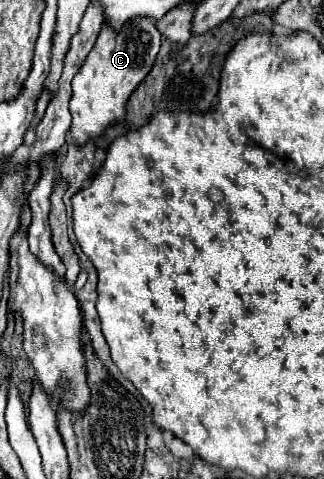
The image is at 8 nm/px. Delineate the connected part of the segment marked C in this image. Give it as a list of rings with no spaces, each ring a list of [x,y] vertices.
[[[134,19],[118,33],[110,31],[108,25],[102,27],[94,49],[88,53],[78,75],[72,79],[70,141],[74,145],[86,145],[90,139],[100,137],[110,125],[124,119],[126,101],[140,81],[150,73],[160,49],[160,41],[162,35],[156,31],[152,19]]]

